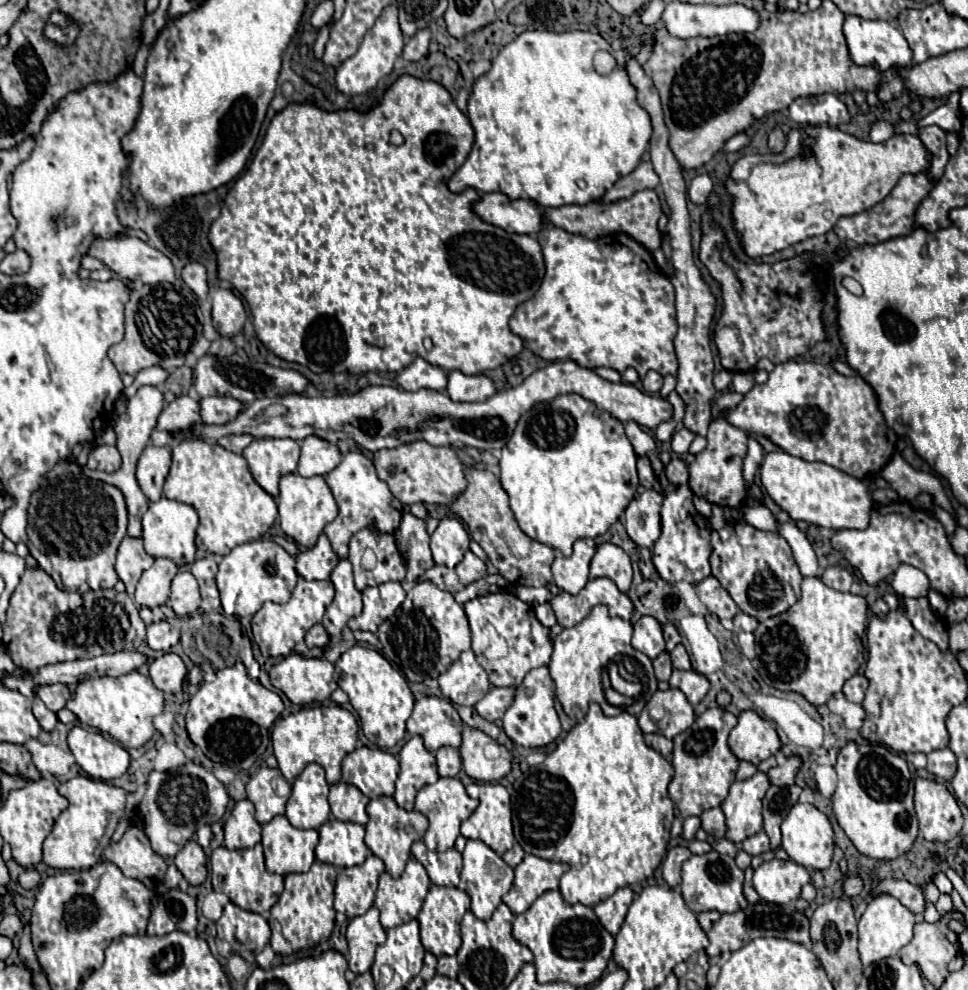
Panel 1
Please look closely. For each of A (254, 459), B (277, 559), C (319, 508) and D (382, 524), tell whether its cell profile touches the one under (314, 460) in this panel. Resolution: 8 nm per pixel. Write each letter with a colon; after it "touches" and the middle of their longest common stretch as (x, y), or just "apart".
A: touches (299, 457)
B: apart
C: touches (309, 476)
D: touches (335, 466)

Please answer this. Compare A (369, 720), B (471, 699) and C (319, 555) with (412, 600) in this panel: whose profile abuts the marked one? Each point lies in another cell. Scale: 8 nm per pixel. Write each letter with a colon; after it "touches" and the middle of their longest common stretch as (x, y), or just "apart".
A: touches (393, 665)
B: touches (452, 662)
C: apart

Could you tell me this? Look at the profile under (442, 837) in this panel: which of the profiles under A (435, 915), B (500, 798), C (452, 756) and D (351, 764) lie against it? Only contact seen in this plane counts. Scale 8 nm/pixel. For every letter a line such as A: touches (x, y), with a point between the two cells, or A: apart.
A: apart
B: touches (472, 812)
C: touches (448, 776)
D: apart

